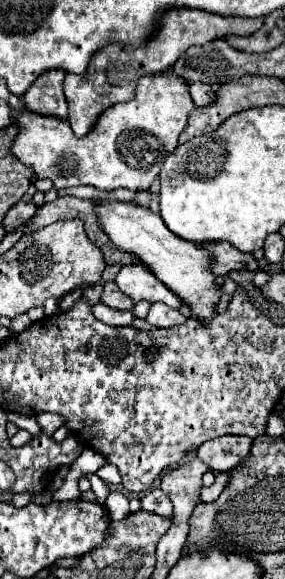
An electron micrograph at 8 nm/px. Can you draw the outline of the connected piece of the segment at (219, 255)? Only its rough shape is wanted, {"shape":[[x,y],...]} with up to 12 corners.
{"shape":[[226,242],[204,244],[216,276],[260,270],[262,262]]}

